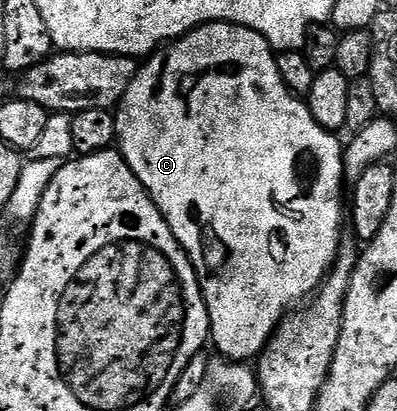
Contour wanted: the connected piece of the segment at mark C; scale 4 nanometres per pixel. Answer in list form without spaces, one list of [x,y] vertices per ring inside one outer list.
[[[202,24],[187,32],[180,40],[151,53],[140,63],[139,72],[129,82],[125,98],[113,116],[118,151],[151,196],[151,201],[161,210],[169,230],[185,250],[189,262],[199,279],[201,294],[209,310],[211,323],[210,343],[220,357],[236,362],[251,362],[263,352],[267,341],[275,335],[275,329],[288,315],[290,304],[314,297],[324,280],[327,279],[335,260],[339,256],[339,245],[345,228],[345,192],[343,196],[343,153],[344,145],[339,136],[327,131],[313,118],[306,103],[285,86],[281,70],[277,70],[277,53],[271,44],[257,30],[236,24]]]

